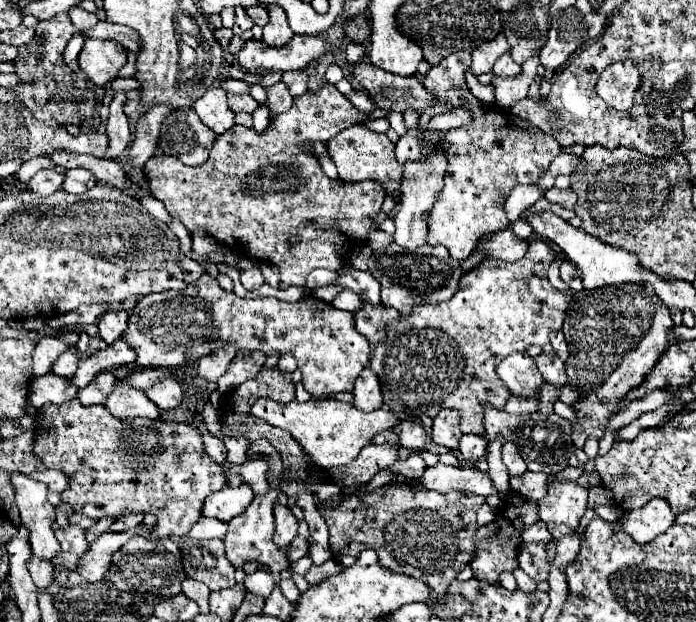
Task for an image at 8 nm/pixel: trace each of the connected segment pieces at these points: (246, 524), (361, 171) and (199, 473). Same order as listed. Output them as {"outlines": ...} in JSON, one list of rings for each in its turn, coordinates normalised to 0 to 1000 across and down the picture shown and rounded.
{"outlines":[[[[388,786],[379,796],[368,796],[365,805],[345,828],[339,828],[339,834],[330,834],[322,876],[325,876],[325,895],[336,912],[345,912],[353,902],[371,902],[382,908],[394,924],[417,912],[417,899],[411,895],[411,889],[402,879],[397,879],[391,870],[391,831],[394,831],[391,815],[397,805],[399,805],[399,789]]],[[[506,201],[506,204],[500,204],[500,207],[494,207],[494,211],[489,211],[477,227],[471,227],[471,249],[477,252],[477,259],[483,262],[483,272],[486,272],[486,281],[489,281],[489,288],[491,291],[526,291],[526,288],[537,288],[537,291],[543,291],[543,294],[549,294],[549,301],[555,304],[555,310],[566,310],[566,314],[575,314],[575,310],[569,310],[572,304],[575,304],[575,285],[578,285],[578,268],[572,265],[572,259],[569,259],[569,252],[566,252],[566,233],[563,233],[563,227],[555,220],[555,214],[537,214],[537,211],[532,211],[526,201]]],[[[103,641],[98,648],[89,648],[89,651],[75,651],[75,648],[66,648],[63,654],[57,654],[52,661],[52,712],[49,712],[49,725],[52,732],[63,741],[63,751],[66,754],[89,754],[98,770],[101,770],[101,783],[86,796],[92,809],[98,809],[109,825],[118,825],[124,831],[132,831],[132,834],[147,834],[147,831],[161,831],[161,834],[170,834],[175,828],[184,828],[184,825],[221,825],[224,834],[227,834],[227,844],[221,847],[218,854],[218,867],[230,867],[230,863],[261,863],[273,854],[273,847],[290,831],[290,809],[293,802],[307,793],[307,789],[316,789],[322,783],[328,783],[328,770],[319,757],[316,748],[310,748],[293,725],[293,709],[290,709],[290,696],[279,686],[279,683],[267,683],[267,680],[256,680],[256,677],[218,677],[218,674],[187,674],[187,677],[175,677],[175,674],[167,674],[149,651],[132,651],[132,654],[121,654],[112,641]]]]}

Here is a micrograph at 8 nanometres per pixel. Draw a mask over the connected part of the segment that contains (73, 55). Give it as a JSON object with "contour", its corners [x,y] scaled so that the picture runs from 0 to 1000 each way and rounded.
{"contour":[[[106,56],[101,63],[101,69],[95,72],[92,79],[92,101],[103,111],[103,114],[112,114],[112,85],[115,85],[115,72],[121,72],[121,59],[118,56]]]}

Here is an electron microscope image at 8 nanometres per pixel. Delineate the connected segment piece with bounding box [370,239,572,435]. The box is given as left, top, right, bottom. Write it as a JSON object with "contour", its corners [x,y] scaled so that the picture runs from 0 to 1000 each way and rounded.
{"contour":[[[767,384],[759,394],[753,416],[741,423],[724,423],[718,416],[695,416],[690,429],[672,436],[661,452],[661,468],[641,487],[629,490],[598,490],[586,513],[572,513],[557,519],[555,545],[540,558],[532,577],[534,596],[546,606],[552,651],[575,670],[624,670],[629,658],[647,654],[661,661],[664,696],[695,699],[695,651],[704,648],[713,658],[724,658],[733,638],[730,622],[713,606],[713,587],[736,564],[756,564],[761,555],[784,555],[790,532],[805,532],[813,494],[822,474],[810,474],[793,465],[784,436],[796,423],[793,397]]]}

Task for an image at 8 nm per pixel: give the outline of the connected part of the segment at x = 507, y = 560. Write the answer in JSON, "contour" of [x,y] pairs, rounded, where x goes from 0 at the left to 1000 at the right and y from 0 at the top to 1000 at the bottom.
{"contour":[[[733,793],[721,802],[721,815],[713,818],[713,834],[701,844],[693,844],[684,850],[681,873],[684,873],[684,892],[678,895],[678,918],[681,928],[698,937],[716,937],[721,918],[736,921],[744,912],[744,886],[750,876],[750,854],[753,847],[776,838],[773,822],[770,822],[770,805],[767,802],[753,802],[750,796]]]}

